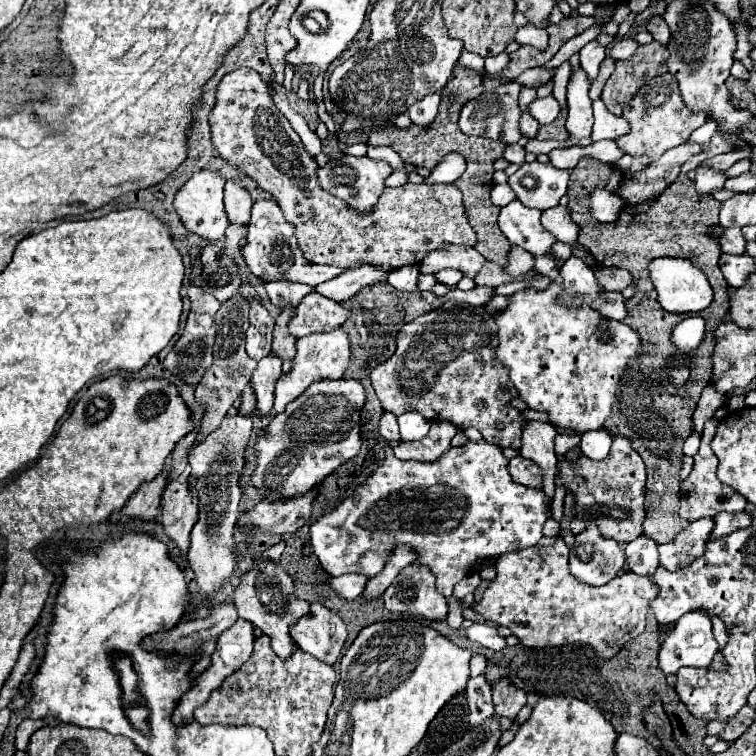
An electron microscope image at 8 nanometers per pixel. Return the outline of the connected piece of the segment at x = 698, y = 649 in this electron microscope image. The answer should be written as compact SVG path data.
M694 610L690 614L684 614L674 630L668 634L668 638L664 640L662 648L660 648L660 656L658 656L658 664L660 670L664 674L674 674L678 672L682 666L694 666L694 668L710 668L710 662L714 658L714 654L718 652L718 642L714 640L714 632L712 632L712 620L710 614L706 614L706 610Z

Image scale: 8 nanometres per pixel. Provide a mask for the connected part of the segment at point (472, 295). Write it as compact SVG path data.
M476 286L468 292L462 292L458 288L452 288L448 294L442 294L442 296L436 296L436 302L438 304L446 304L446 302L456 302L456 304L468 304L468 306L482 306L488 302L488 298L492 296L492 288L486 288L486 286Z

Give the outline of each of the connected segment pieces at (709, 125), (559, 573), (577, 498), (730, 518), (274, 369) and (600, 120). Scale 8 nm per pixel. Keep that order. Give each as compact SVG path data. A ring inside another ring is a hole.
M706 122L704 126L700 126L698 130L692 132L690 142L698 142L698 144L702 146L702 152L700 152L700 154L706 154L706 152L708 152L708 148L710 148L710 138L714 136L714 132L716 132L716 124L714 124L714 122Z
M544 536L536 546L528 550L502 554L502 558L496 558L494 568L496 578L488 584L482 600L474 604L474 610L482 614L484 620L510 628L512 636L516 636L526 648L586 644L596 652L598 658L608 660L616 656L628 640L632 640L644 630L650 602L654 602L654 598L658 596L658 586L654 586L654 582L632 572L624 572L600 588L576 582L574 576L568 572L568 546L564 544L562 536Z
M612 436L610 454L600 462L590 460L584 454L580 454L576 462L560 456L556 470L556 478L560 478L566 492L574 496L574 518L582 520L586 526L598 526L602 536L616 538L618 542L632 542L642 534L646 470L640 454L632 450L630 438Z
M722 512L714 518L714 530L712 530L708 542L712 542L714 538L724 538L726 534L732 534L734 530L740 530L746 526L750 526L750 514L748 512L740 512L740 514Z
M266 356L258 362L252 374L252 386L258 398L258 416L270 416L274 402L274 382L282 374L282 362L276 356Z
M599 98L594 102L594 128L592 128L592 142L598 142L598 140L614 140L614 138L620 138L624 136L630 126L628 122L622 118L622 116L614 116L606 110L604 102Z

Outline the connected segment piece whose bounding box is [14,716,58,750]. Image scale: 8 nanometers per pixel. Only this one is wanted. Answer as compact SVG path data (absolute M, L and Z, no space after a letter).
M46 716L46 718L40 718L40 720L34 720L34 718L22 720L22 724L20 724L18 730L16 730L16 740L14 740L16 748L18 748L18 750L26 750L28 738L30 738L38 728L48 726L48 724L56 724L56 722L58 722L58 720L56 720L54 716Z

